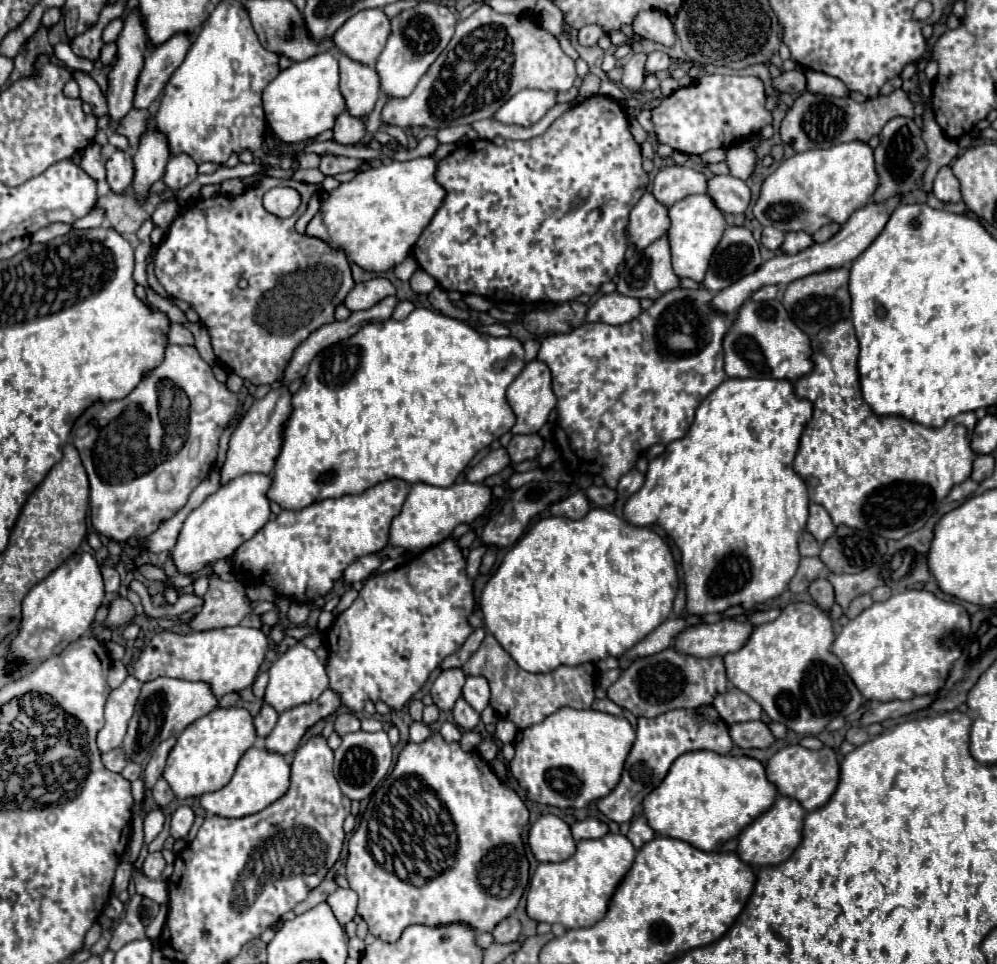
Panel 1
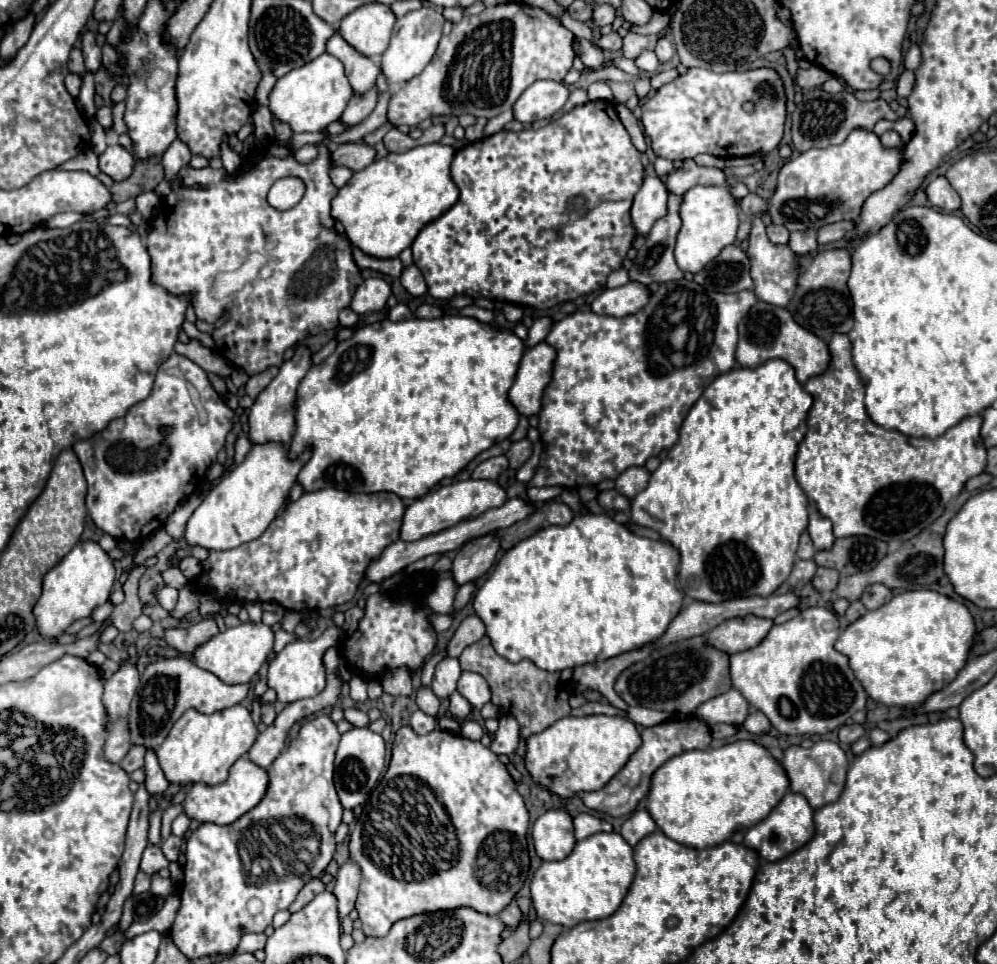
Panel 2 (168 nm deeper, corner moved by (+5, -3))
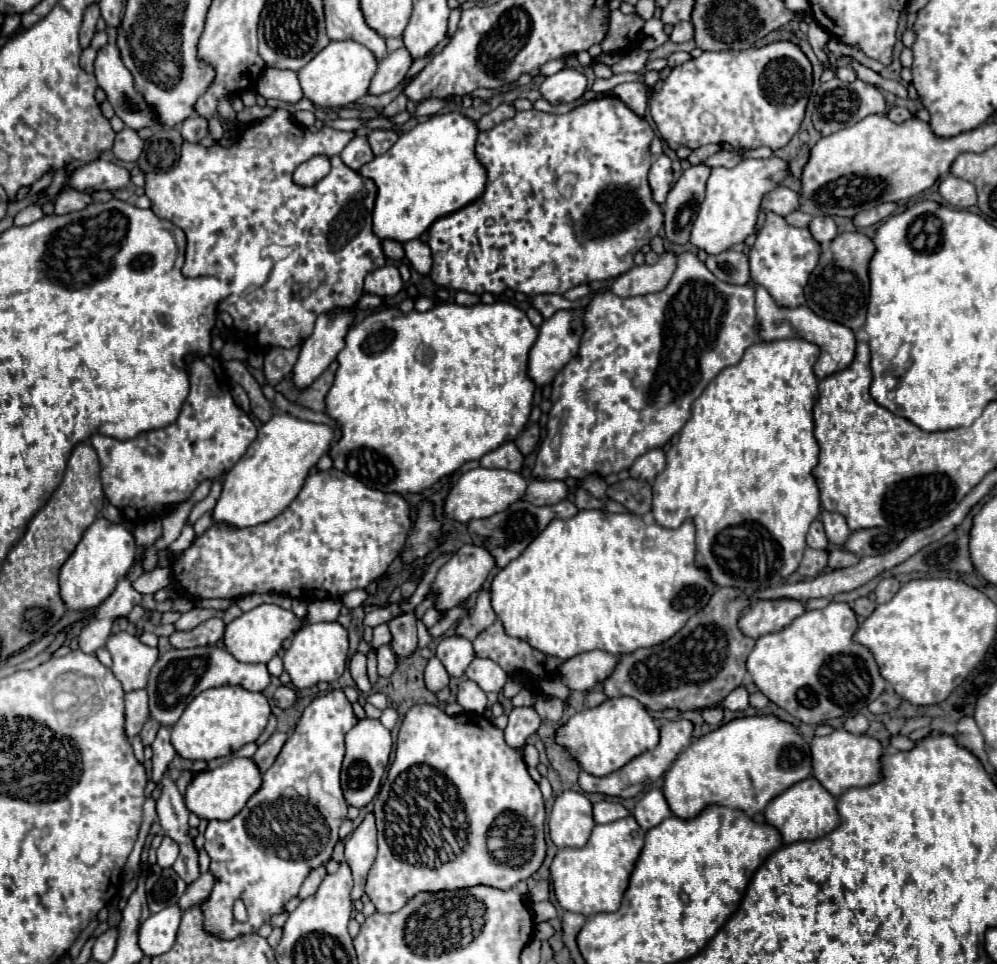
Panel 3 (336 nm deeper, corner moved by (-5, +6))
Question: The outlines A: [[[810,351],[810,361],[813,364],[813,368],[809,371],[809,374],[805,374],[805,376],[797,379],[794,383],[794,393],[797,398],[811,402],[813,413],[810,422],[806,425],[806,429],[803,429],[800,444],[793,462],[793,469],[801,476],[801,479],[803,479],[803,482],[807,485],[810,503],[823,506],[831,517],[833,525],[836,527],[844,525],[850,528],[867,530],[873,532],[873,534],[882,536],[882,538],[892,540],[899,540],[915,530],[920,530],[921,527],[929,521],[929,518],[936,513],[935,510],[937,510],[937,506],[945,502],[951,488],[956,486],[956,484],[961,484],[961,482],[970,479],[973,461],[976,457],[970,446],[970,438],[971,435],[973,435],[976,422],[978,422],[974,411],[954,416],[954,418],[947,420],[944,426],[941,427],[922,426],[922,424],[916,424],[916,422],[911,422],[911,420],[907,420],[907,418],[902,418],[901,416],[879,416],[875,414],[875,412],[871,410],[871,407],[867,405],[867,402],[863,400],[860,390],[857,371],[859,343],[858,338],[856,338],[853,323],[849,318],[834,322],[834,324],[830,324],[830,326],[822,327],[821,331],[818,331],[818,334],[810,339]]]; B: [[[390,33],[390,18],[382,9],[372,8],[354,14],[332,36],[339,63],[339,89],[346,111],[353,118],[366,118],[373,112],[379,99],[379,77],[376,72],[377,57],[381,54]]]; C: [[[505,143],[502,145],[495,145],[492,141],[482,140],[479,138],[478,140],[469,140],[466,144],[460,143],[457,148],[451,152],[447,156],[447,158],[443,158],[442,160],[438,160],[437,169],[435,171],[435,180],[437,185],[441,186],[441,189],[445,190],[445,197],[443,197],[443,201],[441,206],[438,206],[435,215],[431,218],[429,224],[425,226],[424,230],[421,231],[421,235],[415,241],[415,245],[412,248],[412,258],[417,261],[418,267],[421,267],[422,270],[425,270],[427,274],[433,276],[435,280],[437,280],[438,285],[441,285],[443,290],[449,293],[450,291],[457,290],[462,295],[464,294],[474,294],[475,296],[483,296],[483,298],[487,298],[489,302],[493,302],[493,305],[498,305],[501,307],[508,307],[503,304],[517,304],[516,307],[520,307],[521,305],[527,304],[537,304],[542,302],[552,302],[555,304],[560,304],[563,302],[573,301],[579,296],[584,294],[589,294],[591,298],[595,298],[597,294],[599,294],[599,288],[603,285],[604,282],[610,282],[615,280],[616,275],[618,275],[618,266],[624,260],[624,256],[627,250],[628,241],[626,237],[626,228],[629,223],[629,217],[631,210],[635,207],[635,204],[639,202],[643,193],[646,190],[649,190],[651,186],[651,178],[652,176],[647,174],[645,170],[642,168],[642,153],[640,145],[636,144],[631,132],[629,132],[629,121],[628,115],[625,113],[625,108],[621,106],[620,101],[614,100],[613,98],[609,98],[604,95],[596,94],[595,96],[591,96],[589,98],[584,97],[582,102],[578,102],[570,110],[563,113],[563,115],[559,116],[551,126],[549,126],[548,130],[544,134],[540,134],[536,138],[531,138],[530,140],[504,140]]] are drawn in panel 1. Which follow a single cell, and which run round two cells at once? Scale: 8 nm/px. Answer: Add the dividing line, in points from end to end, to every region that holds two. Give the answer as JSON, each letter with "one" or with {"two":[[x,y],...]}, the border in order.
{"A":"one","B":{"two":[[337,54],[343,53],[355,61],[374,67]]},"C":"one"}

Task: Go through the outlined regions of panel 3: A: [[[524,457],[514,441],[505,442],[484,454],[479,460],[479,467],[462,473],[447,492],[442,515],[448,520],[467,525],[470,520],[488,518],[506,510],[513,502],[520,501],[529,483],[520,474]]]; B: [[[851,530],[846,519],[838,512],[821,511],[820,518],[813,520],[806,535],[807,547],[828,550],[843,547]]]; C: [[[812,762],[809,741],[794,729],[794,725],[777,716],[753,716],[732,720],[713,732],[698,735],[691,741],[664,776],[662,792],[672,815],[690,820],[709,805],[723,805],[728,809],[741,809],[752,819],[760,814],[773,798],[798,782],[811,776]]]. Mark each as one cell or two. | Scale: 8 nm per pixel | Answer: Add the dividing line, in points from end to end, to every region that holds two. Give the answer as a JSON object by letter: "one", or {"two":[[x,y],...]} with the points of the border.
{"A":{"two":[[479,466],[504,468],[519,473]]},"B":{"two":[[820,518],[825,536],[831,546]]},"C":"one"}

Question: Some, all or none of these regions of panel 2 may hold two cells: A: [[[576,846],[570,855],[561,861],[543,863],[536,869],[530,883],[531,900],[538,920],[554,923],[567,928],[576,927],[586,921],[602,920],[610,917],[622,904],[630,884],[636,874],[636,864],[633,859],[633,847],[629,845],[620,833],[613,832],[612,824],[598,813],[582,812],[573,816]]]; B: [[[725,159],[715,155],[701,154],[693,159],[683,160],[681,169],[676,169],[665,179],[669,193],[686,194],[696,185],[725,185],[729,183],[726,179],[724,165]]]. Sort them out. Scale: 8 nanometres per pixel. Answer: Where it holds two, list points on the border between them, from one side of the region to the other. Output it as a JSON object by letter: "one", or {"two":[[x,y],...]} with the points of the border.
{"A":{"two":[[612,832],[596,832],[577,840]]},"B":{"two":[[692,160],[703,166],[718,166],[725,170]]}}

